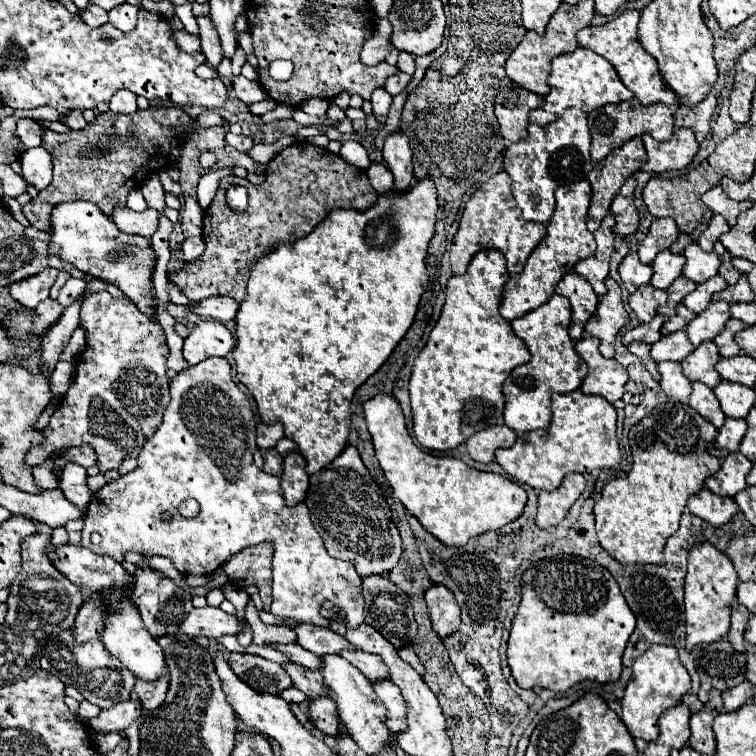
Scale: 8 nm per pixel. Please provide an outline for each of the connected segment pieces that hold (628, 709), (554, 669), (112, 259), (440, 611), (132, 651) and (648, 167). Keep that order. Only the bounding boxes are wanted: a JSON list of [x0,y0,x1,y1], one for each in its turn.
[[621,645,691,741],[507,557,635,691],[49,201,157,321],[425,585,459,639],[101,599,167,681],[643,129,699,173]]

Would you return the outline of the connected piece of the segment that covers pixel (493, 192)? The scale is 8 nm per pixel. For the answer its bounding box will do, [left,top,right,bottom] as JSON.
[451,171,547,275]

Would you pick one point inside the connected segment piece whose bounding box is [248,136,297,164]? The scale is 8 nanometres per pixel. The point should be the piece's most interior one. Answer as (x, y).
(263, 153)

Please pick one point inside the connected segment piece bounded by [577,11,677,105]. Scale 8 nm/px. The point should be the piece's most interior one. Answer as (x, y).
(617, 41)

